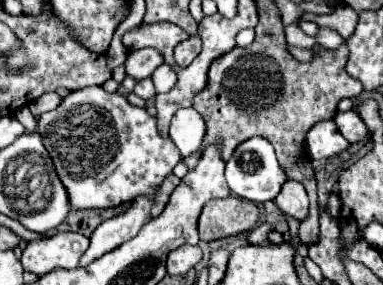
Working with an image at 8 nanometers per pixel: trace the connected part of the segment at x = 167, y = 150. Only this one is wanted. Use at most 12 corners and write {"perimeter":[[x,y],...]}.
{"perimeter":[[102,87],[38,133],[76,209],[154,195],[182,159]]}

